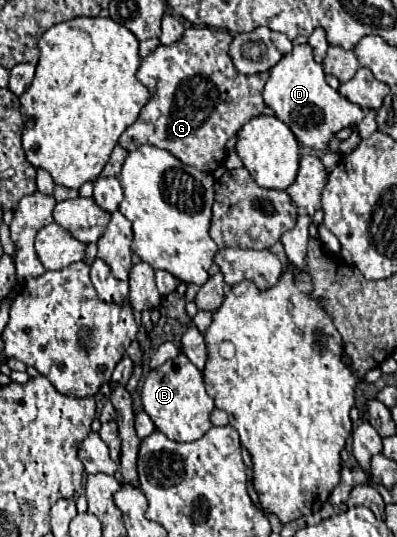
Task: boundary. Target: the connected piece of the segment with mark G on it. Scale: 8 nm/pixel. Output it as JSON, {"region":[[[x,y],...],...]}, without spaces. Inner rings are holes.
{"region":[[[189,27],[185,35],[173,45],[159,45],[153,53],[149,53],[137,71],[137,79],[149,89],[149,101],[141,109],[137,121],[123,131],[119,137],[119,145],[125,151],[135,151],[139,145],[153,145],[169,151],[181,163],[197,167],[203,173],[215,171],[225,161],[225,143],[253,117],[263,113],[263,85],[269,73],[257,73],[253,77],[237,75],[233,71],[233,63],[227,55],[231,33],[213,27]]]}

